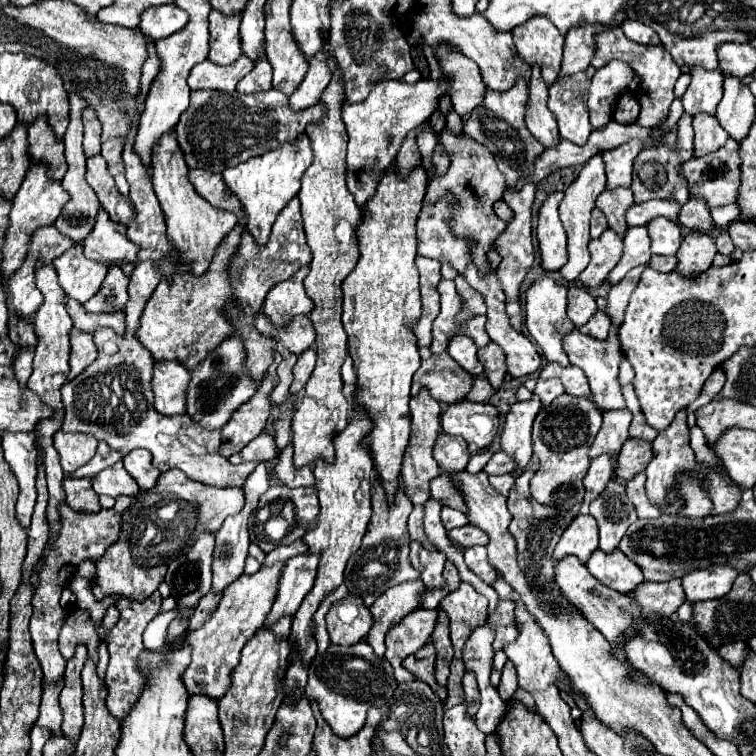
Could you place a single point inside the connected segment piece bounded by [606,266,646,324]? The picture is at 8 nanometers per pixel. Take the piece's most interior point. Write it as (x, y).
(619, 295)

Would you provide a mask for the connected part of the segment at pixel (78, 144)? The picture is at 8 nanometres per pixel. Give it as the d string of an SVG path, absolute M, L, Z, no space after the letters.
M72 92L70 96L70 126L64 134L64 154L66 154L66 162L68 162L68 172L62 180L62 188L70 194L70 202L62 208L62 214L56 218L56 228L60 232L64 232L66 236L70 236L74 242L80 242L84 240L84 236L92 230L92 220L100 208L100 202L94 194L94 190L88 186L84 174L86 174L86 156L82 152L82 118L80 118L80 112L82 108L86 108L88 104L84 104L84 100L78 98L76 92Z

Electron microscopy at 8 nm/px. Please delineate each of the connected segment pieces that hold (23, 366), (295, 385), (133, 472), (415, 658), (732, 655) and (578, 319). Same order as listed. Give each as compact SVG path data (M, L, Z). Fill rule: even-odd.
M20 348L16 358L14 358L14 378L18 380L20 388L26 386L30 374L32 374L32 358L34 358L34 348Z
M308 348L308 350L304 350L298 356L298 362L294 366L294 382L290 386L290 396L296 396L304 388L304 384L308 382L310 374L314 370L314 364L316 364L316 352L314 352L314 348Z
M132 450L130 454L124 456L124 468L126 472L136 480L140 490L150 490L154 488L160 470L152 466L152 456L144 450Z
M426 644L424 648L420 648L416 654L408 656L402 666L412 672L416 678L424 680L432 690L438 692L438 696L442 698L442 702L446 700L446 688L440 688L436 684L436 678L434 678L434 664L436 664L436 650L432 644Z
M736 642L736 644L726 644L724 648L720 648L720 656L730 662L734 668L742 668L744 658L748 654L746 642Z
M578 286L568 288L568 318L574 322L576 328L584 326L586 320L590 320L596 310L598 310L596 300L586 290Z

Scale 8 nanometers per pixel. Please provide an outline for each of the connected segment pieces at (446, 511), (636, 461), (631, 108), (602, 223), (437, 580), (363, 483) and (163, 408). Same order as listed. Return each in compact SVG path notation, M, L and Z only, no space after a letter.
M442 508L442 524L446 530L452 530L456 526L464 526L468 524L468 518L460 512L460 510L452 510L452 508Z
M630 438L620 450L616 464L616 478L632 480L638 472L642 472L648 466L648 460L652 460L652 444Z
M628 90L614 104L614 120L620 122L620 124L632 124L636 120L636 116L638 116L638 110L640 110L638 100Z
M594 208L592 210L592 220L590 220L590 236L598 238L606 228L608 228L608 222L606 222L604 214L600 214L598 208Z
M410 542L410 564L420 570L422 582L428 588L444 586L442 570L446 556L440 550L426 550L420 542Z
M356 408L352 410L350 424L344 432L336 434L334 438L334 448L336 448L336 460L334 464L318 464L314 468L316 476L316 488L318 488L318 498L320 498L320 520L316 530L308 532L302 542L306 544L306 554L318 554L320 564L318 564L318 574L314 588L306 594L300 610L294 614L292 622L292 660L300 658L304 666L308 666L316 658L316 638L314 638L314 614L322 600L334 592L340 584L344 584L344 568L348 558L360 548L362 536L366 532L366 524L372 514L370 506L370 480L372 480L372 458L364 448L360 448L360 440L364 438L364 432L368 432L368 420L364 416L358 416Z
M178 362L154 364L154 408L164 416L186 414L186 392L190 384L190 372Z

